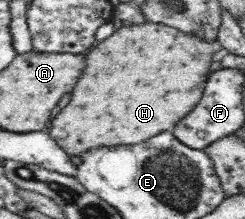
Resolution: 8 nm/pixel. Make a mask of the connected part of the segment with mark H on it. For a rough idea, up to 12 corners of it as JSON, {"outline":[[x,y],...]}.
{"outline":[[150,20],[89,50],[48,133],[139,144],[199,102],[221,48]]}

